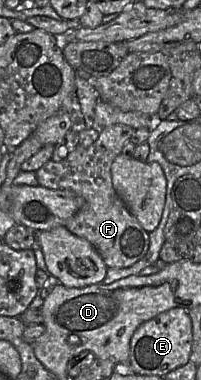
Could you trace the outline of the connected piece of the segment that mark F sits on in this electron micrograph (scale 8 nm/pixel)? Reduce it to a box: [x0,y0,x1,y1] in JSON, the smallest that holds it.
[37,144,149,268]

